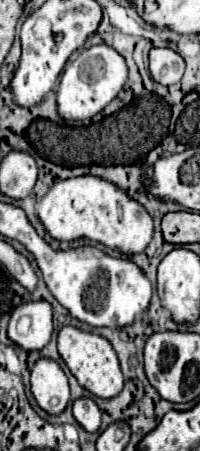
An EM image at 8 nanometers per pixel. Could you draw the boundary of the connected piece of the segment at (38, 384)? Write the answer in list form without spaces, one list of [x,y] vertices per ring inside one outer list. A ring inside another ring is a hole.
[[[39,358],[31,370],[31,392],[45,412],[59,414],[69,402],[67,374],[55,360]]]

